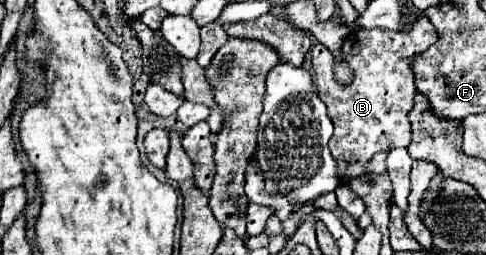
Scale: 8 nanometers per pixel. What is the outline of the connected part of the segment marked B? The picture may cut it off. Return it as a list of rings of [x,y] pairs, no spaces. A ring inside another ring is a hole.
[[[418,17],[410,29],[410,33],[396,33],[396,31],[386,31],[386,29],[370,29],[370,31],[352,31],[346,37],[346,43],[342,47],[346,63],[354,69],[354,81],[346,87],[338,85],[332,77],[332,63],[334,57],[332,53],[322,45],[316,43],[312,49],[312,71],[316,77],[316,91],[320,99],[328,105],[328,117],[334,123],[334,135],[330,139],[330,151],[338,167],[338,177],[340,179],[362,179],[366,175],[368,167],[366,163],[378,153],[394,147],[408,147],[410,145],[410,121],[408,113],[414,107],[414,95],[416,95],[416,85],[414,85],[414,73],[410,71],[410,63],[414,57],[424,53],[430,45],[438,41],[438,31],[436,27],[428,21]]]

